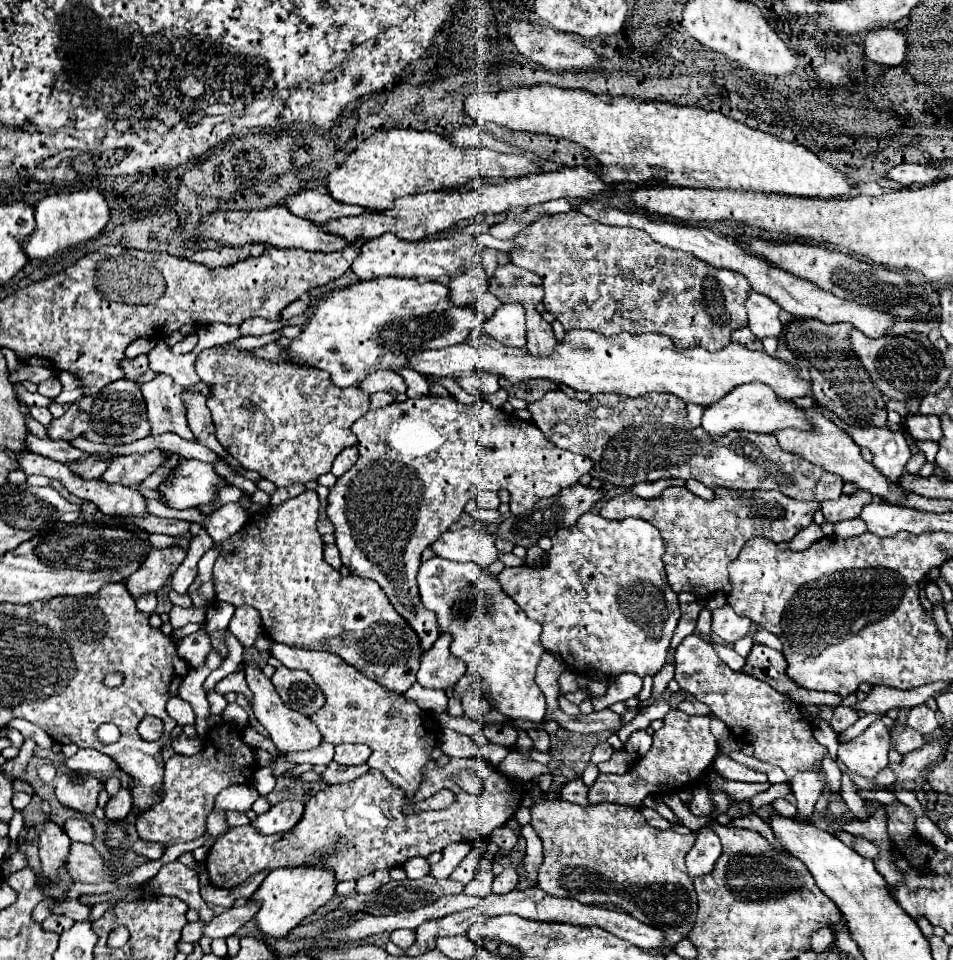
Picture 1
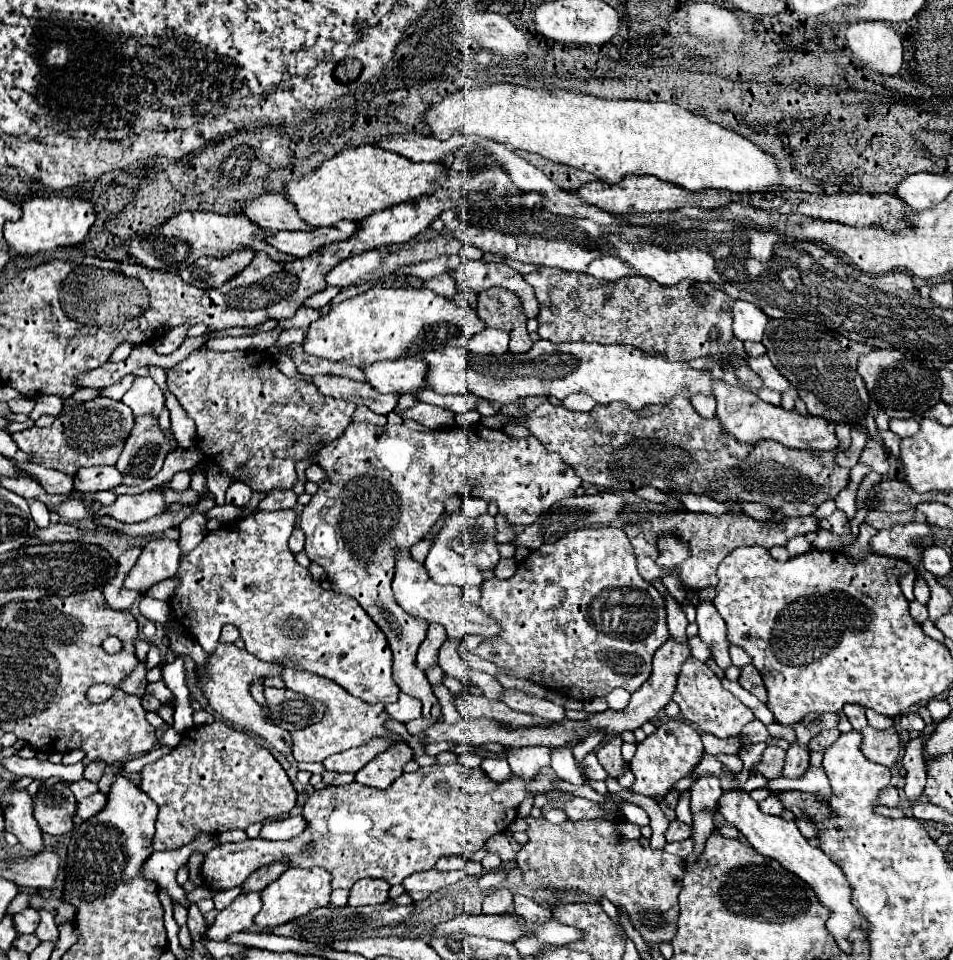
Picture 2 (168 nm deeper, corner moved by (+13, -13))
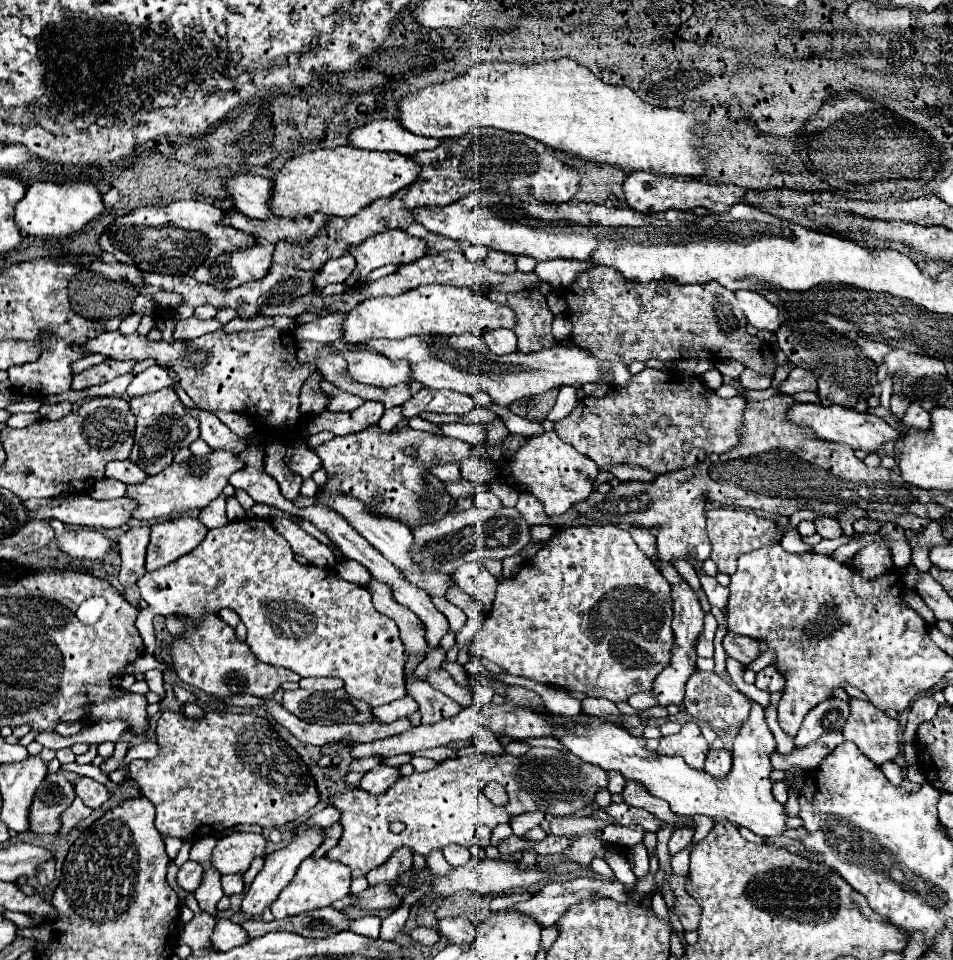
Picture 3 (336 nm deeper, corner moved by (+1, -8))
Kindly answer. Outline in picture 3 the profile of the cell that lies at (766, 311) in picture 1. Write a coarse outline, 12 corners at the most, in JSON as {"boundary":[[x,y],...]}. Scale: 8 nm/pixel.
{"boundary":[[751,290],[735,294],[751,326],[779,328],[779,310]]}

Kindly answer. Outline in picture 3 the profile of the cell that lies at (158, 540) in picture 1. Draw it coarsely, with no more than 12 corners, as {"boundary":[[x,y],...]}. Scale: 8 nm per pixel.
{"boundary":[[129,528],[119,536],[123,588],[145,572],[149,528]]}

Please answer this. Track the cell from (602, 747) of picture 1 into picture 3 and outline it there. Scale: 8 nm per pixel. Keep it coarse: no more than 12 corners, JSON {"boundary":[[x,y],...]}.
{"boundary":[[609,770],[607,790],[623,792],[625,778],[621,772]]}

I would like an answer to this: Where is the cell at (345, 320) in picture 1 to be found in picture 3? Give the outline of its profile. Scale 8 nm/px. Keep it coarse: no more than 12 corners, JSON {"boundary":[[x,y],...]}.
{"boundary":[[423,284],[367,298],[343,342],[483,336],[513,312],[471,288]]}

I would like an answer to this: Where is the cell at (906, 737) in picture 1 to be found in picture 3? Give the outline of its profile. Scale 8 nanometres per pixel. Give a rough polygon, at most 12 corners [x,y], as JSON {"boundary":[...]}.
{"boundary":[[849,702],[843,726],[875,764],[899,754],[899,722],[871,702]]}

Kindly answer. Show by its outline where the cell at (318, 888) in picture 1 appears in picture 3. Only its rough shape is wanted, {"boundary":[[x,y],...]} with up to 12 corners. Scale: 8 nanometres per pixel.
{"boundary":[[307,858],[271,904],[275,920],[331,906],[351,872]]}

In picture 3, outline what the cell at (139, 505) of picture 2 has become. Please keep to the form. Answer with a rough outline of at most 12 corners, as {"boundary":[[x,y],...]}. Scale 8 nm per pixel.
{"boundary":[[63,500],[31,510],[29,518],[121,528],[133,518],[135,500]]}

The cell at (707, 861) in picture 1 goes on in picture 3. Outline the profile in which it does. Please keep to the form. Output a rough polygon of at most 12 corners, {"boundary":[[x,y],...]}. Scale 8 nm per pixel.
{"boundary":[[709,750],[705,772],[723,778],[731,770],[729,750]]}

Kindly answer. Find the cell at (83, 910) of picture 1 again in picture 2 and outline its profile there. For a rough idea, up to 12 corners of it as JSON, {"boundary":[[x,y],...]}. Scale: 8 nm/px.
{"boundary":[[35,909],[13,915],[17,933],[33,933],[39,923]]}

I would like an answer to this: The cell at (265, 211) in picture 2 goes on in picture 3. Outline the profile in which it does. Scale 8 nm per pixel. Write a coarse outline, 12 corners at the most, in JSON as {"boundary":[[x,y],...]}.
{"boundary":[[259,176],[223,180],[237,210],[271,218],[271,180]]}

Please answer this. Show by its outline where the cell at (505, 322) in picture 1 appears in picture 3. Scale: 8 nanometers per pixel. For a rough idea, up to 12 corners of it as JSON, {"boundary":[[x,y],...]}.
{"boundary":[[513,330],[487,332],[483,340],[495,354],[517,350]]}

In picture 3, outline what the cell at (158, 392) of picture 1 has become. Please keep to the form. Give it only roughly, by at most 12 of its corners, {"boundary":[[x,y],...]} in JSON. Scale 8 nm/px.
{"boundary":[[165,368],[139,372],[127,388],[129,398],[169,388]]}

